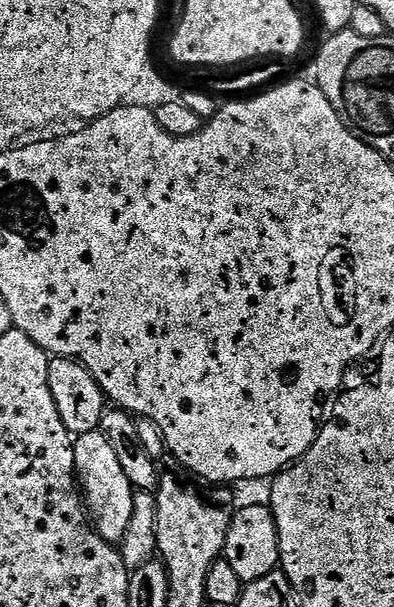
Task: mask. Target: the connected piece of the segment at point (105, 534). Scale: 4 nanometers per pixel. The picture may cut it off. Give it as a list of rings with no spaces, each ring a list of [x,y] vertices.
[[[96,432],[78,436],[73,447],[79,484],[97,532],[104,541],[121,543],[132,525],[135,486],[129,482],[129,476],[108,437],[104,432]]]

